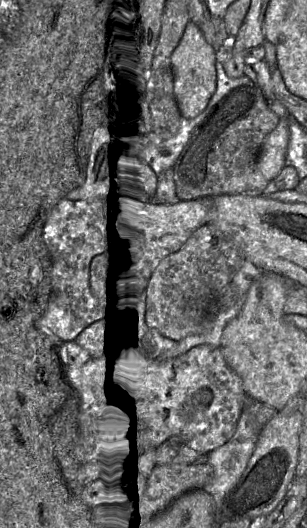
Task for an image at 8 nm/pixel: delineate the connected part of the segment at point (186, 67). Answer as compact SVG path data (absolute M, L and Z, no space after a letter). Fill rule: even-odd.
M189 21L177 47L171 56L174 74L174 94L181 116L193 119L207 107L216 90L216 49L205 39L203 33L193 22Z

